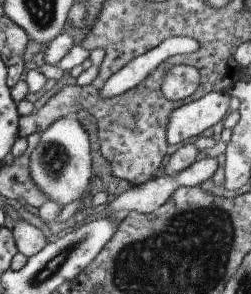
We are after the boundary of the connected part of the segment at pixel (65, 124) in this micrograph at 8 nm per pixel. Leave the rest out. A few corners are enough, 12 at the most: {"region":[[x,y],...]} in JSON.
{"region":[[74,115],[41,133],[31,178],[64,208],[94,176]]}

